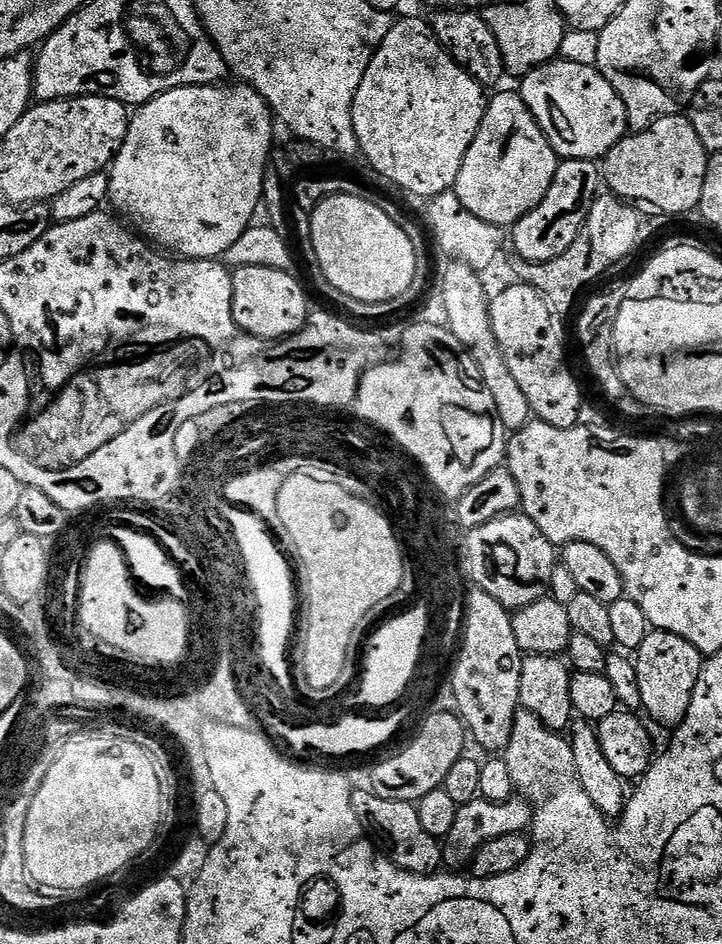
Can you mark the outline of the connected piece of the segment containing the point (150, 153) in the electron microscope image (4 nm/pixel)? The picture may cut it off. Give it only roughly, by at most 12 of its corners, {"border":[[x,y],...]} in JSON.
{"border":[[243,82],[139,105],[108,200],[223,257],[257,219],[272,110]]}

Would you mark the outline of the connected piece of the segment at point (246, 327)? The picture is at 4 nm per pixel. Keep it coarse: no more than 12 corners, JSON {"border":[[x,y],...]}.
{"border":[[291,271],[232,272],[243,332],[285,340],[302,331],[309,293]]}

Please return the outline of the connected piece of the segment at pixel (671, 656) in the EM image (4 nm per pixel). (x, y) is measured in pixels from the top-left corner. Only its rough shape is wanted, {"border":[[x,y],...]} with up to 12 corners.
{"border":[[678,634],[635,649],[640,708],[653,725],[684,721],[705,657]]}

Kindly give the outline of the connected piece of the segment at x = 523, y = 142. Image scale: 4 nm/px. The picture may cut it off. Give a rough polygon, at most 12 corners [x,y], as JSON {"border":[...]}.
{"border":[[519,91],[489,99],[456,196],[511,226],[558,157]]}

